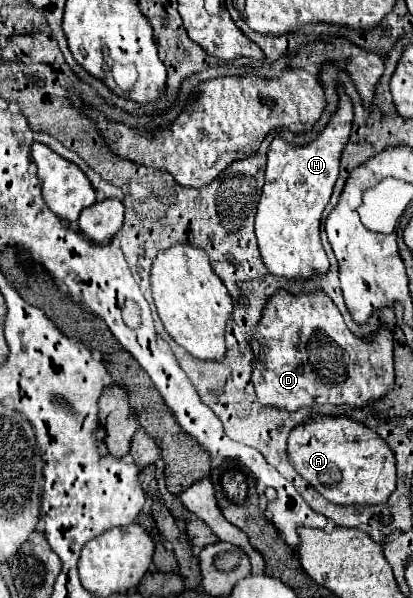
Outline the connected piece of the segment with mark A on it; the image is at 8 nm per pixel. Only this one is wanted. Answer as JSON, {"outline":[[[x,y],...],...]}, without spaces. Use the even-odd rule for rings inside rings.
{"outline":[[[312,415],[312,421],[298,425],[288,437],[288,461],[300,477],[304,477],[324,499],[336,505],[380,505],[384,503],[396,487],[396,467],[394,455],[388,445],[366,425],[330,415]]]}

